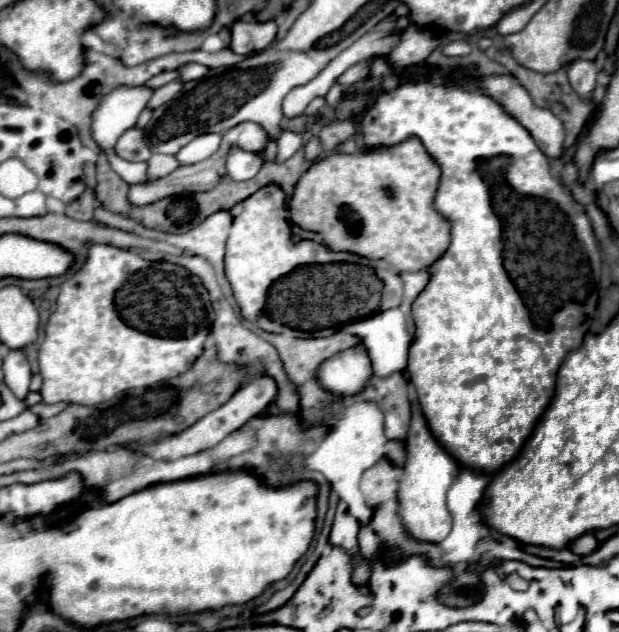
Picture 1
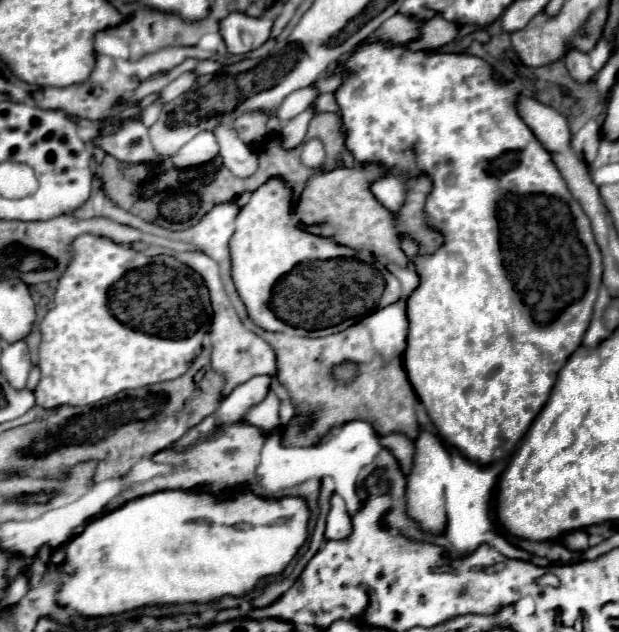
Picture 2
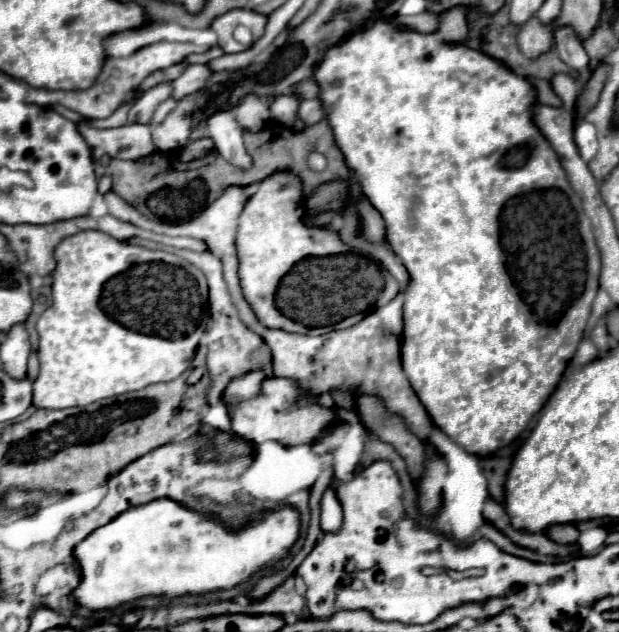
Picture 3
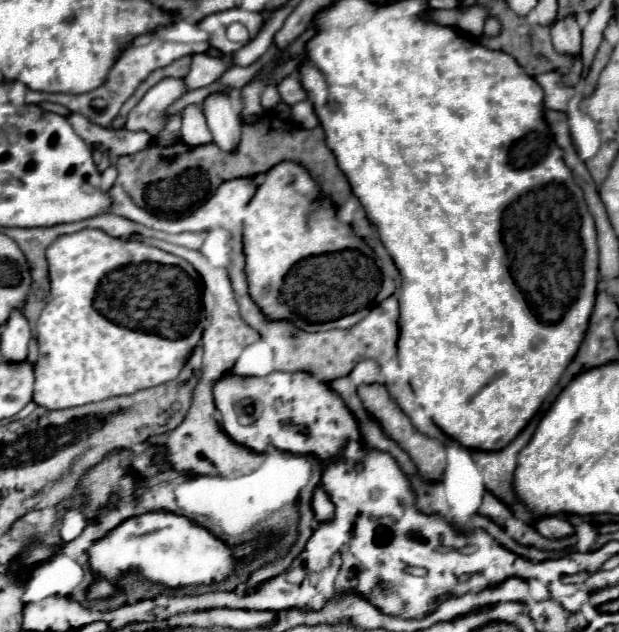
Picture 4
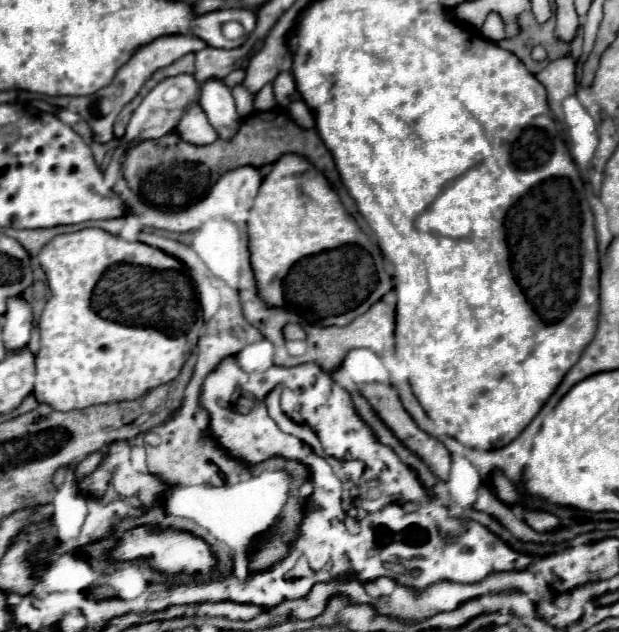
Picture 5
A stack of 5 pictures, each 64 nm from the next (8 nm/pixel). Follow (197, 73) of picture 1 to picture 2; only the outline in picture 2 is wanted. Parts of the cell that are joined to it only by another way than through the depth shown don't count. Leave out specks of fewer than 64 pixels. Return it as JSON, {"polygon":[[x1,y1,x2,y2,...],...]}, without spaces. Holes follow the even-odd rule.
{"polygon":[[204,60,204,62,198,62,196,64,196,68,194,68,194,74,196,76,204,76,204,74,214,74,216,70,220,70,222,66,218,64,218,62,208,62,208,60]]}

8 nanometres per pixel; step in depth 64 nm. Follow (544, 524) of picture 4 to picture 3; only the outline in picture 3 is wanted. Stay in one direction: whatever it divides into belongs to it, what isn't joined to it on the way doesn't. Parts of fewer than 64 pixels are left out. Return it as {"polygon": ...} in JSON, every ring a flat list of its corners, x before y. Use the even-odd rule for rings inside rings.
{"polygon":[[560,524,560,526,552,526,548,530,548,538,552,538,558,544,576,544,578,536,580,536,580,532,572,524]]}

